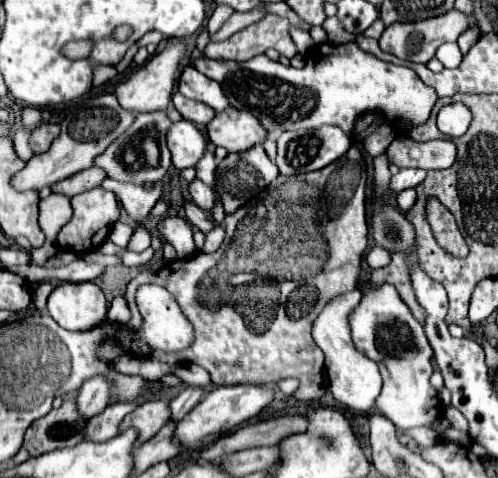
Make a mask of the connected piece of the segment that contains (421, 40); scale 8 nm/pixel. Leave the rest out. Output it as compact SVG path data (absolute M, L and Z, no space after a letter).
M452 8L448 14L442 14L440 18L426 18L424 22L404 22L404 24L396 24L396 26L386 26L386 30L380 36L380 48L398 58L426 64L428 60L434 58L440 44L456 42L458 36L470 28L480 28L476 14L474 12L466 14L466 12Z

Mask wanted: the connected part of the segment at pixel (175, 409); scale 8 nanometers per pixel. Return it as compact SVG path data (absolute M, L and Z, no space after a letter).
M184 388L170 402L170 414L172 414L172 420L170 422L182 420L184 414L188 414L196 406L196 402L200 402L200 398L204 398L204 390L202 388Z

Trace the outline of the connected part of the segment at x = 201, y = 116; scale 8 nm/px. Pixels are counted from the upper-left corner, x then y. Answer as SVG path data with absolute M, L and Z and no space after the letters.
M176 92L176 94L172 96L172 102L174 102L176 110L182 114L184 120L190 120L190 122L194 122L194 124L200 126L200 128L204 128L204 126L212 120L212 116L216 114L210 106L204 106L204 102L200 104L200 102L196 102L196 100L184 98L180 92Z

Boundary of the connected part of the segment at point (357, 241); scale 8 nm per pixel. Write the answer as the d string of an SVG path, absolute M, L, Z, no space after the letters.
M352 146L340 160L332 162L330 166L318 170L318 172L308 172L308 174L298 174L298 176L278 176L270 186L266 186L258 198L252 198L248 200L242 210L236 210L234 214L226 214L224 218L224 228L226 228L226 238L220 246L218 252L214 254L196 254L192 258L184 258L184 260L174 260L174 262L168 262L164 268L160 268L156 274L144 274L140 272L134 280L130 280L128 288L126 288L126 302L130 306L130 312L132 312L132 320L126 324L126 328L140 328L143 324L143 318L138 312L137 305L134 304L134 294L136 294L136 288L140 284L146 284L146 282L152 282L152 284L160 284L164 286L168 292L174 294L174 298L178 300L182 312L186 314L186 318L194 324L194 332L196 332L196 342L184 350L184 352L178 352L178 354L162 354L155 350L151 353L150 358L140 358L140 362L136 362L136 374L140 374L142 378L146 380L160 380L162 376L170 374L172 366L178 364L178 362L192 362L192 364L198 364L202 368L206 368L210 374L212 374L212 380L216 386L222 386L222 384L274 384L276 380L282 380L282 378L298 378L300 386L298 390L294 392L294 398L298 400L318 400L326 394L326 384L324 384L324 354L322 350L316 346L316 342L312 340L312 320L316 318L316 314L320 314L320 310L326 306L328 300L332 300L336 294L344 294L344 292L350 292L356 288L356 282L358 282L358 276L360 276L360 258L366 250L366 244L368 244L368 224L366 224L366 208L364 208L364 184L366 184L366 172L362 168L362 152L358 146Z

